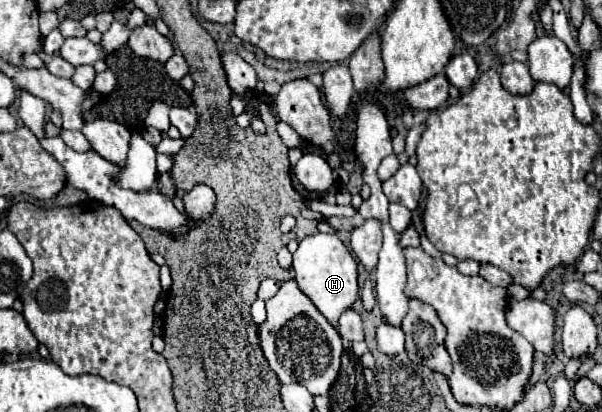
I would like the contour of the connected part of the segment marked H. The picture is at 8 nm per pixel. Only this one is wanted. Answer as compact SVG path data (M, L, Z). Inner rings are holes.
M314 233L300 241L292 267L296 271L296 283L300 291L316 305L316 309L336 327L338 317L352 307L358 297L358 281L356 281L356 261L346 245L338 239L338 235Z

